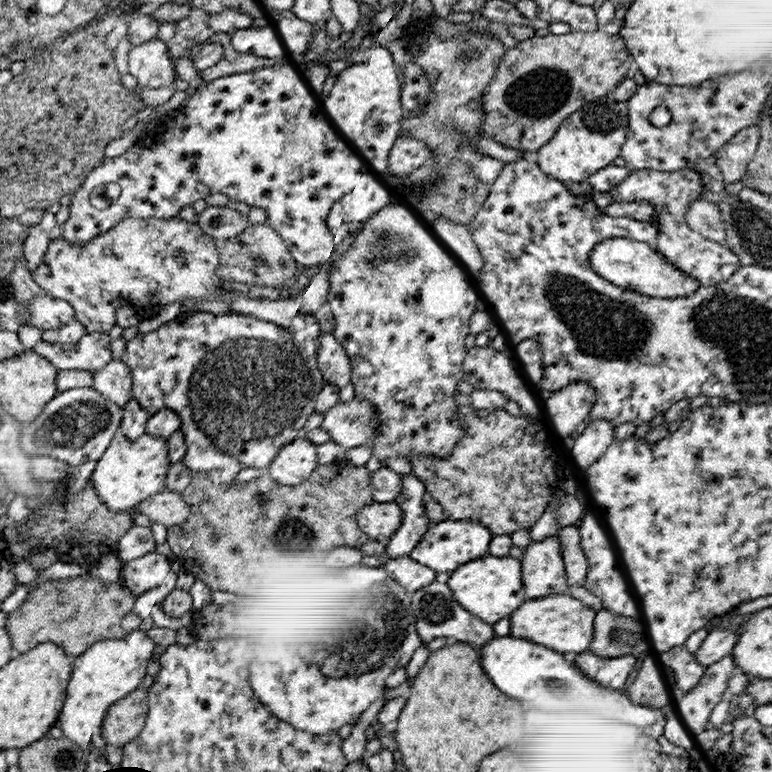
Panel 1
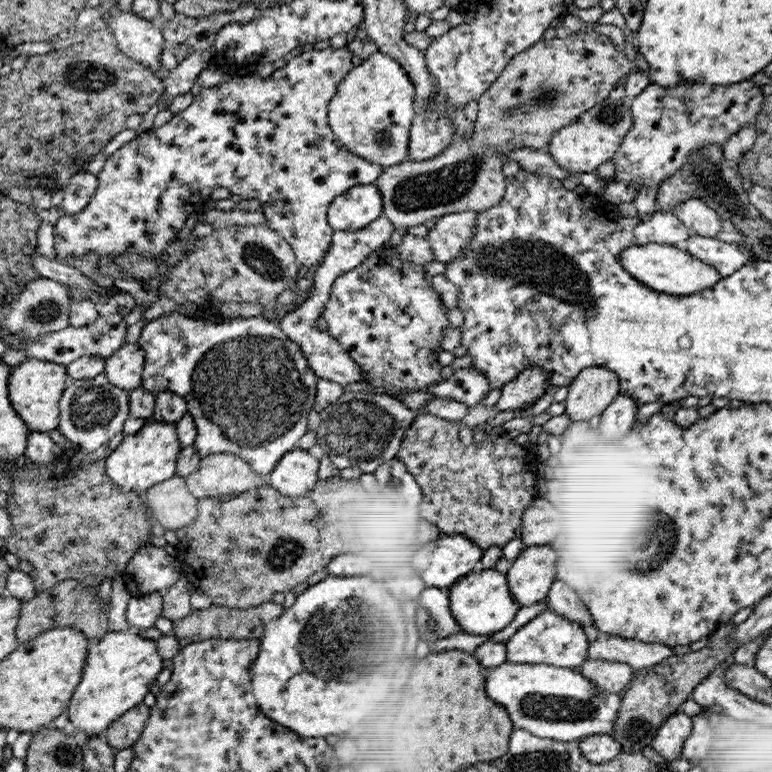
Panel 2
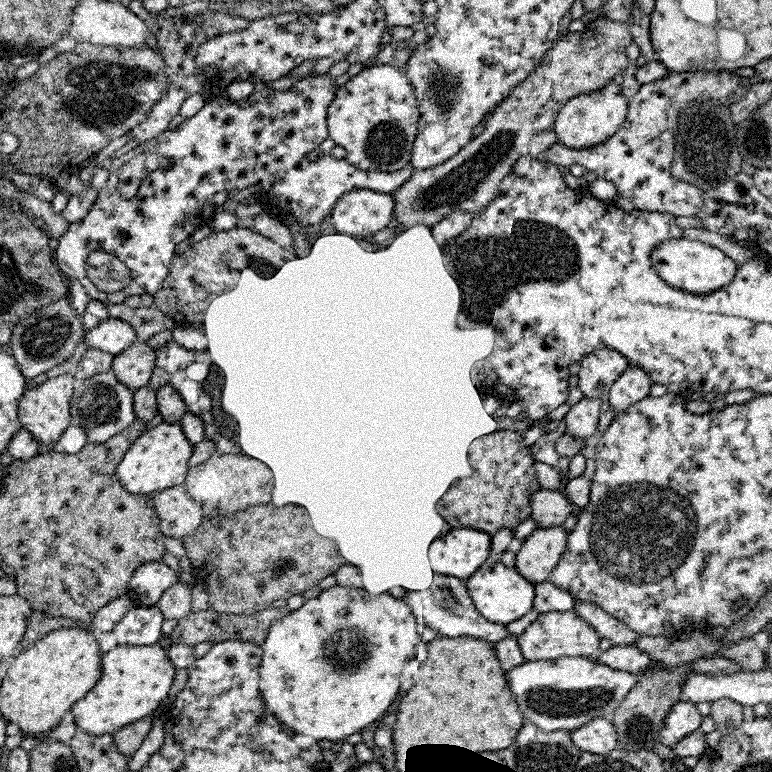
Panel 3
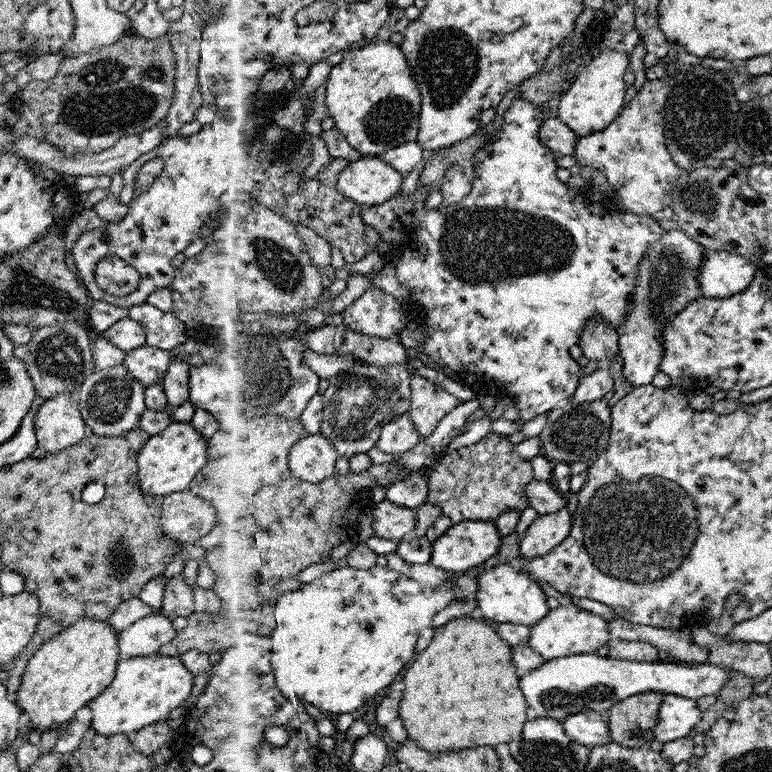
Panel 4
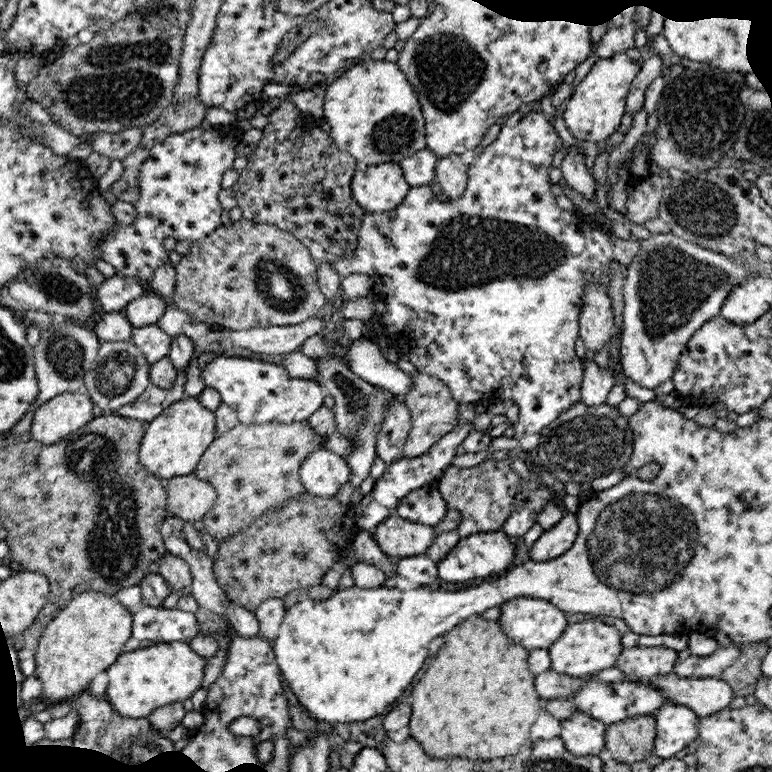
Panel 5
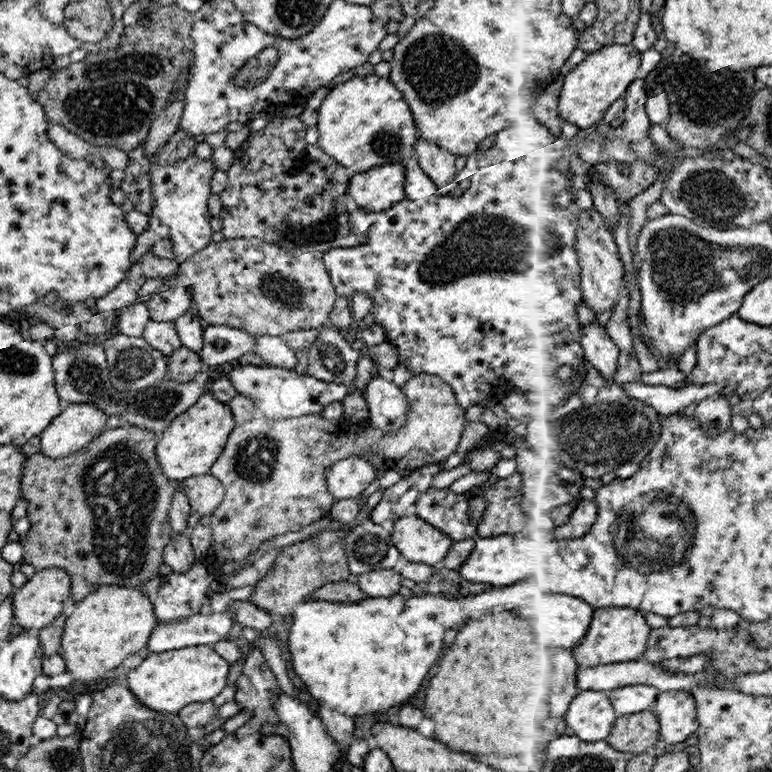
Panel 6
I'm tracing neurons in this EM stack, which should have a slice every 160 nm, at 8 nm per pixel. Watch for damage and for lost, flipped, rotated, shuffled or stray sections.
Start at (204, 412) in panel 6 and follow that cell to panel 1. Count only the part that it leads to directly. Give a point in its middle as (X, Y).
(131, 471)

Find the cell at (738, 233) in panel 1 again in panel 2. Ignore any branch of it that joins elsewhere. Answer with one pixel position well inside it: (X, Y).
(706, 176)

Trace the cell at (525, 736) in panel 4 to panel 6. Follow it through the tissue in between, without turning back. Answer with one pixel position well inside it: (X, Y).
(580, 770)

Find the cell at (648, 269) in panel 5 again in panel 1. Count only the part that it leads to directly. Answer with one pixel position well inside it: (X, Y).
(598, 436)

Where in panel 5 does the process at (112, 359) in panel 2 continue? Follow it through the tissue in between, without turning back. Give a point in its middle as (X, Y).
(156, 344)

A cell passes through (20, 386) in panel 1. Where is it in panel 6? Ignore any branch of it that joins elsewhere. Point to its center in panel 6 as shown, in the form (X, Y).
(81, 423)

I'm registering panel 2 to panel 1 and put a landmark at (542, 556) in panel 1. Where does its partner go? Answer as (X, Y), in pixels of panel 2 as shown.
(523, 573)

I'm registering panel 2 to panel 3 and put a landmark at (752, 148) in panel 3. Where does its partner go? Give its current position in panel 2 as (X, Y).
(750, 157)

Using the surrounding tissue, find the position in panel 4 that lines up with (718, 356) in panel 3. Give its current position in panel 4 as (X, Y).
(714, 351)

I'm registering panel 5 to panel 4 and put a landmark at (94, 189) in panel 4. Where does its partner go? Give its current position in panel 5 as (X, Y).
(92, 175)

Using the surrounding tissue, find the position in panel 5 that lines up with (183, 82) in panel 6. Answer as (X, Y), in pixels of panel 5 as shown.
(193, 71)

